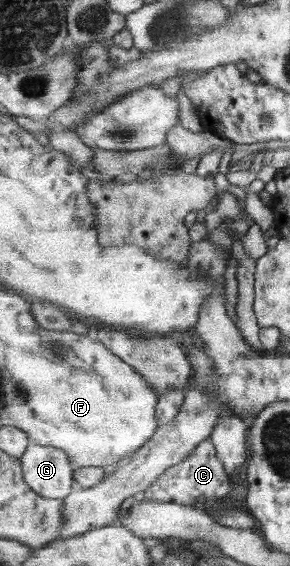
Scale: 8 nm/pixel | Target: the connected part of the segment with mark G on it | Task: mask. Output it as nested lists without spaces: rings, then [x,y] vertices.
[[[31,443],[20,458],[24,479],[35,492],[63,500],[72,493],[76,469],[64,451]]]

